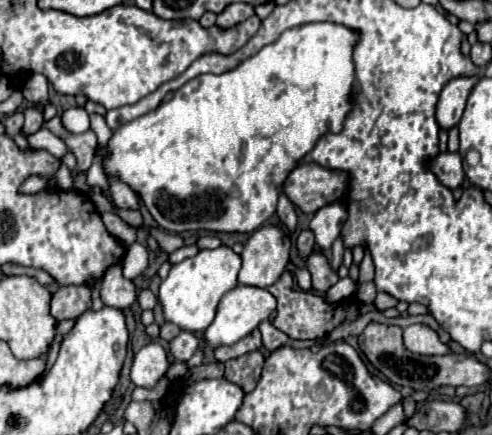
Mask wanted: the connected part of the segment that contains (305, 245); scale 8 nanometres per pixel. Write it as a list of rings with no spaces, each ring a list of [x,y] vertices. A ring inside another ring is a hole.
[[[302,230],[298,240],[296,240],[296,246],[298,246],[302,256],[308,256],[312,252],[312,248],[314,248],[314,236],[312,236],[312,232],[310,230]]]

